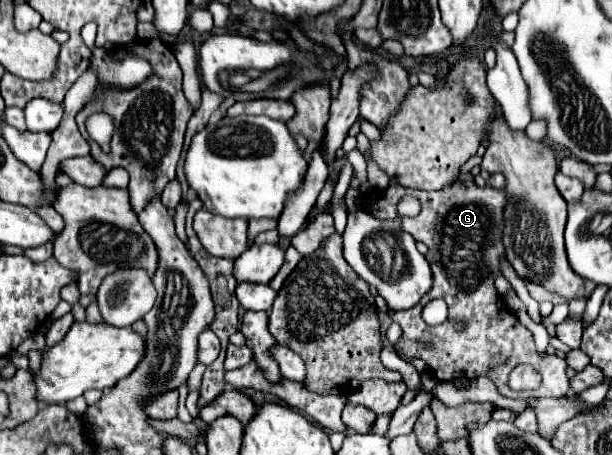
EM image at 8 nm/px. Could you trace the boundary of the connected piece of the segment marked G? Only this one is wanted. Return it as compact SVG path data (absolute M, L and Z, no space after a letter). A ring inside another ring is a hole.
M469 176L457 180L449 190L441 192L409 190L395 182L389 182L389 188L383 196L373 194L369 198L373 216L395 218L397 204L407 194L419 198L421 212L415 218L401 218L401 228L429 248L427 260L433 270L433 286L429 294L423 296L423 300L443 298L449 306L449 318L439 326L425 324L421 320L421 302L405 312L395 312L393 322L397 322L403 330L401 340L395 344L399 356L405 360L415 356L423 358L439 382L451 382L455 378L473 380L479 376L487 376L495 382L497 390L509 398L559 398L561 394L567 394L569 378L565 376L567 364L563 362L563 358L555 358L549 354L539 358L533 334L515 318L515 314L503 308L493 284L495 274L499 272L499 256L503 254L501 232L505 192L491 186L479 188ZM517 364L531 364L543 376L543 382L537 390L515 392L507 386L507 376Z

